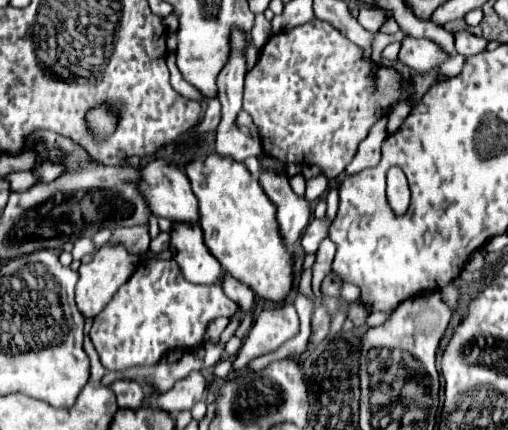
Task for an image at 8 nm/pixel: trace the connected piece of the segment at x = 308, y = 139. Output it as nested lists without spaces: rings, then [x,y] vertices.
[[[313,19],[311,23],[297,25],[297,27],[289,29],[289,31],[277,33],[277,35],[273,35],[273,37],[269,39],[269,43],[261,49],[259,55],[261,55],[261,57],[259,57],[257,65],[255,65],[255,67],[247,73],[247,77],[245,77],[243,109],[251,115],[255,127],[257,127],[257,131],[259,131],[259,139],[261,139],[263,153],[265,153],[267,157],[271,155],[273,159],[277,159],[277,161],[281,161],[281,163],[285,163],[285,165],[291,165],[291,163],[295,163],[295,165],[317,165],[317,167],[323,171],[323,175],[325,175],[327,179],[337,179],[337,177],[345,171],[345,167],[349,165],[349,161],[353,159],[353,155],[355,155],[355,151],[357,151],[359,141],[363,141],[363,139],[367,137],[367,133],[369,133],[373,121],[377,121],[377,119],[379,119],[381,115],[385,115],[391,107],[395,107],[397,101],[399,101],[399,95],[401,95],[399,73],[397,73],[395,69],[391,69],[391,67],[373,67],[371,63],[363,61],[361,49],[359,49],[357,45],[353,45],[345,35],[341,35],[341,33],[339,33],[333,25],[329,25],[327,21]]]

